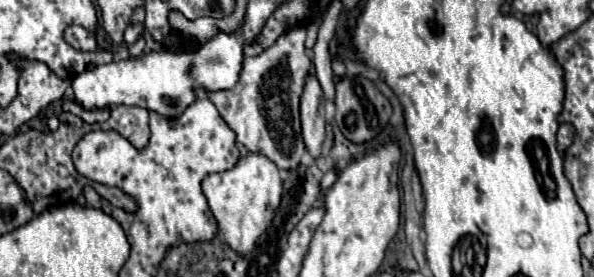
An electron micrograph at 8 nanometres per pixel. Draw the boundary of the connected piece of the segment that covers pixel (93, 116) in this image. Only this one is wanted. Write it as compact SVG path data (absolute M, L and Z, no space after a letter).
M65 101L63 103L63 111L71 111L75 115L79 115L87 123L99 123L99 121L107 121L109 119L109 109L85 109L75 101Z

